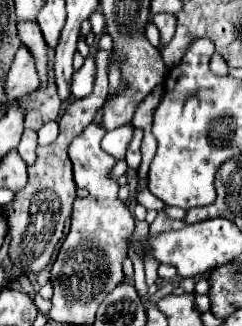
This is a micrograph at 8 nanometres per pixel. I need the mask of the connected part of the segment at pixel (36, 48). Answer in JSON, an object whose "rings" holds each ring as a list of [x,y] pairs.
{"rings":[[[19,23],[17,25],[19,29],[19,39],[21,43],[31,49],[31,55],[35,59],[35,67],[37,67],[37,73],[39,73],[39,89],[45,89],[47,87],[47,73],[49,73],[49,59],[47,59],[47,43],[43,39],[43,33],[39,31],[37,23]]]}

